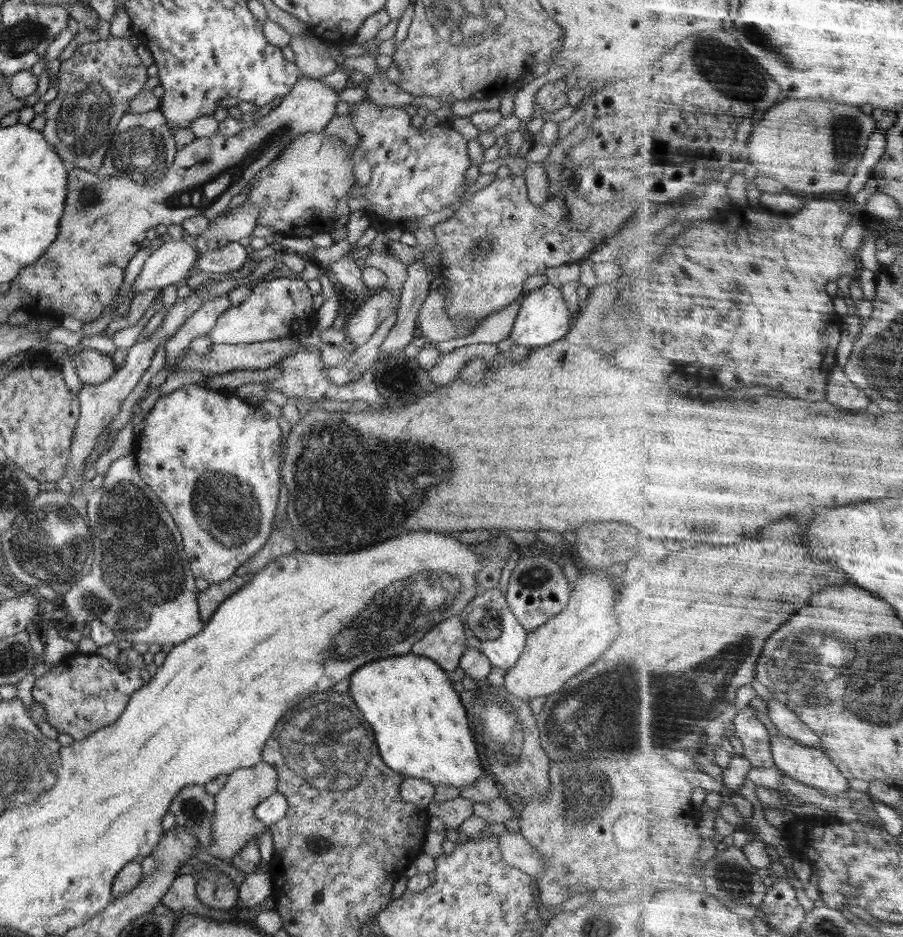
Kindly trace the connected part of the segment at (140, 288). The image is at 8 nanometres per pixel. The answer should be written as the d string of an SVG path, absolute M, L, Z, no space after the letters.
M192 238L163 243L158 249L152 250L141 273L132 283L131 290L138 294L156 288L163 289L169 284L184 283L199 254Z

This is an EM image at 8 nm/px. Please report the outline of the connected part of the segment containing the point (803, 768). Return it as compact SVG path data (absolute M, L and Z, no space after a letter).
M780 733L772 737L773 755L777 766L785 775L791 776L800 782L825 790L832 798L836 799L850 788L850 779L841 771L840 767L826 750L801 743L790 735Z

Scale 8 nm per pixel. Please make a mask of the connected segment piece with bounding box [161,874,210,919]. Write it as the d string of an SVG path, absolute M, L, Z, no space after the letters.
M190 874L178 875L161 898L161 905L170 908L173 912L185 911L200 918L208 918L210 910L202 905L196 896L196 881L196 877Z

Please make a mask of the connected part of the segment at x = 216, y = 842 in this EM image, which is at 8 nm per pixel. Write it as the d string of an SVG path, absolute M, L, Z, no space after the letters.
M264 760L250 768L233 770L227 775L225 785L215 796L213 841L206 846L212 856L228 862L250 839L258 839L268 830L268 825L256 818L255 808L277 791L278 777L275 766Z

